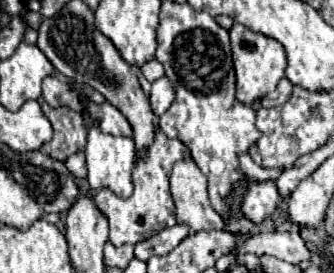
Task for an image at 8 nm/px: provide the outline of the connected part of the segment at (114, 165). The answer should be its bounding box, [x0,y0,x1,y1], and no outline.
[86,125,136,199]

